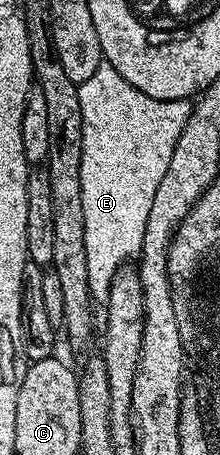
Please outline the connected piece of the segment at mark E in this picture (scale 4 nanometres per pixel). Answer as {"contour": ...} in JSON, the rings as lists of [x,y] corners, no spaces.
{"contour":[[[102,64],[95,68],[95,72],[87,80],[83,80],[77,87],[79,92],[79,112],[83,120],[81,129],[81,163],[79,164],[79,188],[83,192],[83,248],[87,248],[87,284],[89,285],[89,295],[92,301],[97,304],[104,303],[109,297],[109,289],[115,280],[117,273],[126,265],[128,258],[136,259],[141,253],[143,244],[143,232],[147,228],[147,216],[151,216],[151,203],[155,200],[155,191],[159,189],[159,183],[163,180],[167,168],[171,164],[171,156],[175,152],[175,144],[179,144],[179,136],[183,128],[189,122],[189,117],[193,111],[193,102],[190,99],[183,100],[155,100],[139,88],[127,84],[119,72],[108,64]]]}

